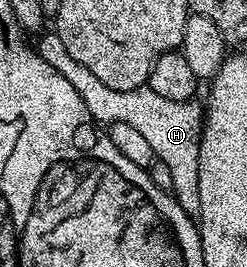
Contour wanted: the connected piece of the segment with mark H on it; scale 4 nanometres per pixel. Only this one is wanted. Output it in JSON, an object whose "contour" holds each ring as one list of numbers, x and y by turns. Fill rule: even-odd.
{"contour":[[46,30,37,37,36,50,48,66,60,70,76,94,84,98,84,106,88,114,92,114,95,122,102,126,109,126,116,122,126,122,152,146,154,158,164,162,172,173,172,195,178,199,182,209,196,218,200,214,200,142,202,141,202,125,204,123,204,108,197,99,185,100,184,102,171,102,156,94,148,86,136,90,112,90,112,86,104,86,88,66,80,66,72,54,60,42,57,31],[39,39,39,40,38,40]]}

